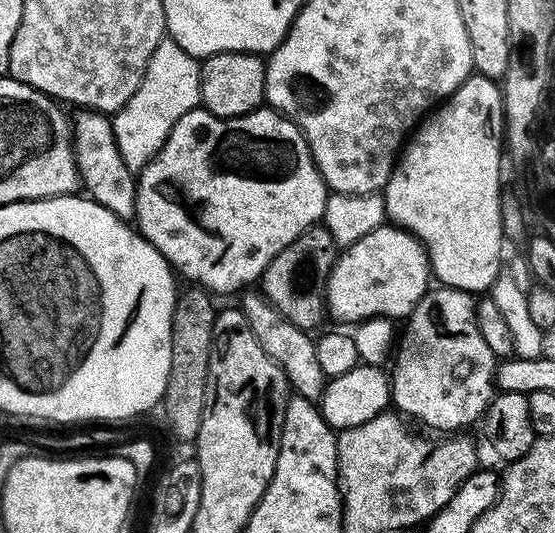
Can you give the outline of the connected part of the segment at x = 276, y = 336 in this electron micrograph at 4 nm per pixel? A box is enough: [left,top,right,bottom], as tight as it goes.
[239,292,327,403]

